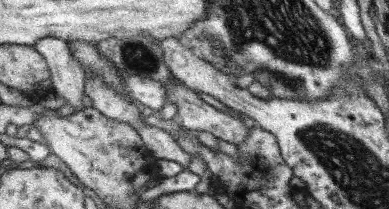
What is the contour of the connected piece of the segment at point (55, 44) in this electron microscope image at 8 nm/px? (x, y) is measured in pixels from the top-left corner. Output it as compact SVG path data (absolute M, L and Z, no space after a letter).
M44 37L32 46L44 58L53 93L62 97L64 107L72 107L72 114L79 112L84 107L80 100L84 94L84 69L70 57L65 40Z

